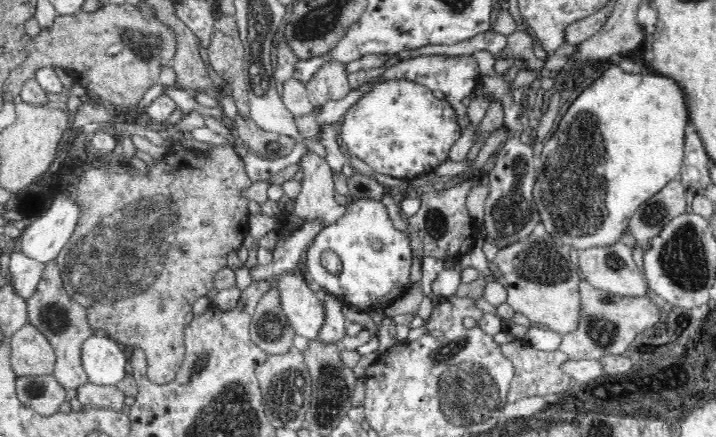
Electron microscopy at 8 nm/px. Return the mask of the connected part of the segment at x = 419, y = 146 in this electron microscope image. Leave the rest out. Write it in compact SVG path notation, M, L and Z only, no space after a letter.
M392 80L392 82L380 82L376 84L368 94L361 94L361 97L345 111L342 118L342 124L339 130L339 141L340 146L343 149L349 150L355 156L363 160L374 170L383 175L388 175L391 177L398 178L417 178L420 174L426 174L435 171L438 165L444 160L448 159L448 152L450 152L450 147L460 138L460 123L459 115L455 110L455 107L447 101L447 99L440 99L434 96L434 91L429 89L423 83L416 82L415 80Z

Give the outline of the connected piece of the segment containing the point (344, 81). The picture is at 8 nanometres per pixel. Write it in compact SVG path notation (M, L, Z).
M328 62L307 84L307 95L313 107L325 102L343 99L352 89L343 62Z

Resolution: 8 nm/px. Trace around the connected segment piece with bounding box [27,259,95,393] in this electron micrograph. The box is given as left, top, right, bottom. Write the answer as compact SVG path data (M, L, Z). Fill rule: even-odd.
M56 259L45 263L44 272L34 296L27 302L27 320L45 336L57 358L53 375L68 393L75 393L79 386L89 382L82 361L81 350L86 339L95 334L90 327L88 313L68 295L62 286Z

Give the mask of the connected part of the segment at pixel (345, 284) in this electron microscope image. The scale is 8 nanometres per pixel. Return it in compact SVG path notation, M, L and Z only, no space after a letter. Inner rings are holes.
M353 200L343 216L324 227L304 252L304 275L314 287L322 287L341 302L352 304L362 312L380 310L394 302L410 285L411 248L415 241L410 232L402 232L392 225L381 200ZM324 250L332 250L342 261L338 276L321 266L319 257Z

